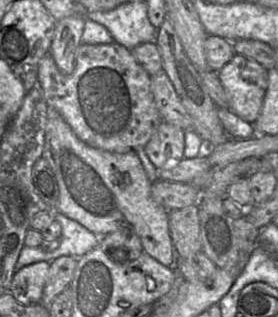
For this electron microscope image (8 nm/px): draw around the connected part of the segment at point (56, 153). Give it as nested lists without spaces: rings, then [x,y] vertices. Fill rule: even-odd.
[[[48,106],[42,156],[50,164],[58,183],[59,197],[54,212],[77,221],[99,237],[129,228],[140,238],[145,253],[162,265],[173,267],[169,211],[152,198],[152,182],[136,151],[114,153],[89,146]]]

